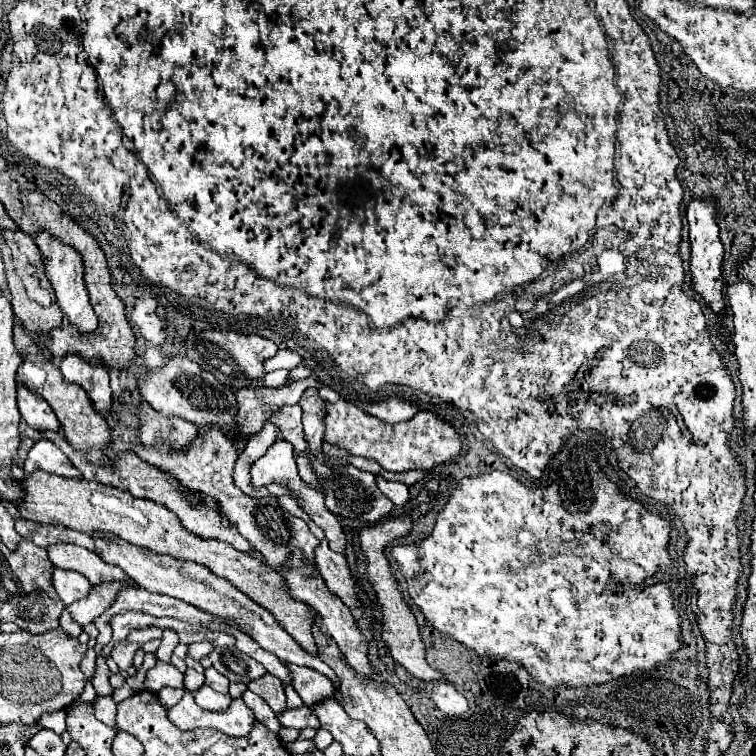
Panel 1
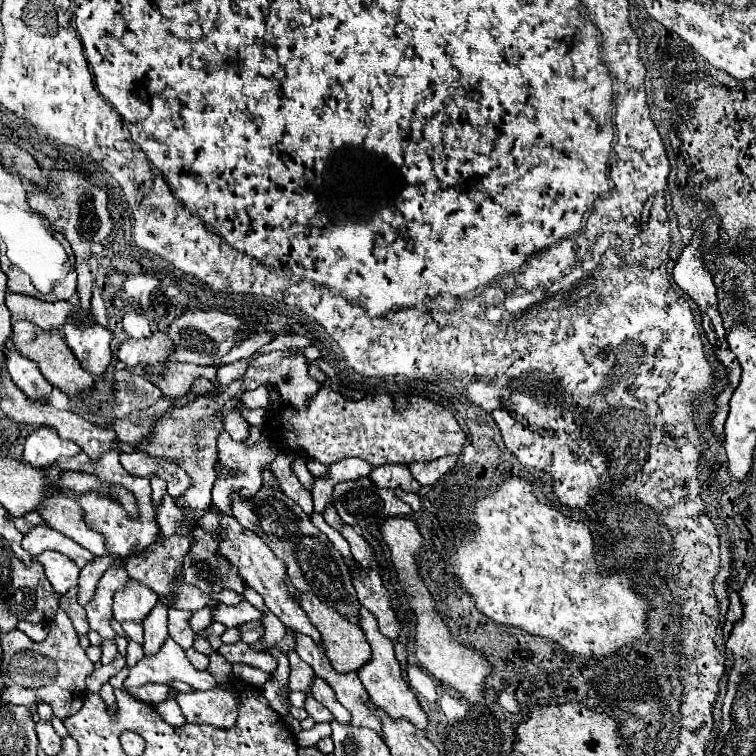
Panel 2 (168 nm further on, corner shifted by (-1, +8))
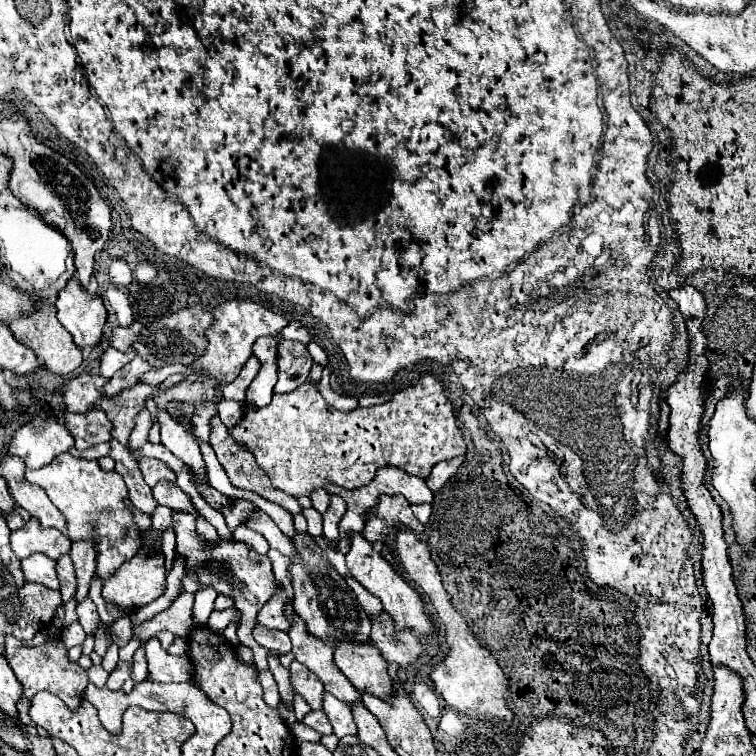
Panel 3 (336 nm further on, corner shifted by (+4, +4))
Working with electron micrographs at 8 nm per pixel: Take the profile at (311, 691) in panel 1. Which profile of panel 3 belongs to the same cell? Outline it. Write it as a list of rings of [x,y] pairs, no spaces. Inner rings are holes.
[[[328,692],[324,696],[324,712],[330,718],[332,728],[334,728],[334,734],[338,738],[344,738],[348,734],[356,734],[358,732],[358,728],[356,728],[356,724],[352,720],[350,708],[346,704],[342,704],[342,700],[330,696]]]

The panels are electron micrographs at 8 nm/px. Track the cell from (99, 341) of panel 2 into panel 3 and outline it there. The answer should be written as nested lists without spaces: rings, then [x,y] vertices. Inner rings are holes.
[[[70,278],[56,300],[58,320],[72,334],[78,348],[92,348],[102,340],[106,308],[100,296],[90,296],[76,278]]]

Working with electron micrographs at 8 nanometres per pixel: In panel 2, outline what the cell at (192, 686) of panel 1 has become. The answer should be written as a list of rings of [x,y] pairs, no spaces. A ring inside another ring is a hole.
[[[189,648],[185,654],[187,654],[189,662],[191,662],[197,670],[207,670],[207,664],[209,664],[209,658],[207,658],[207,656],[203,656],[203,654],[195,652],[193,648]]]

